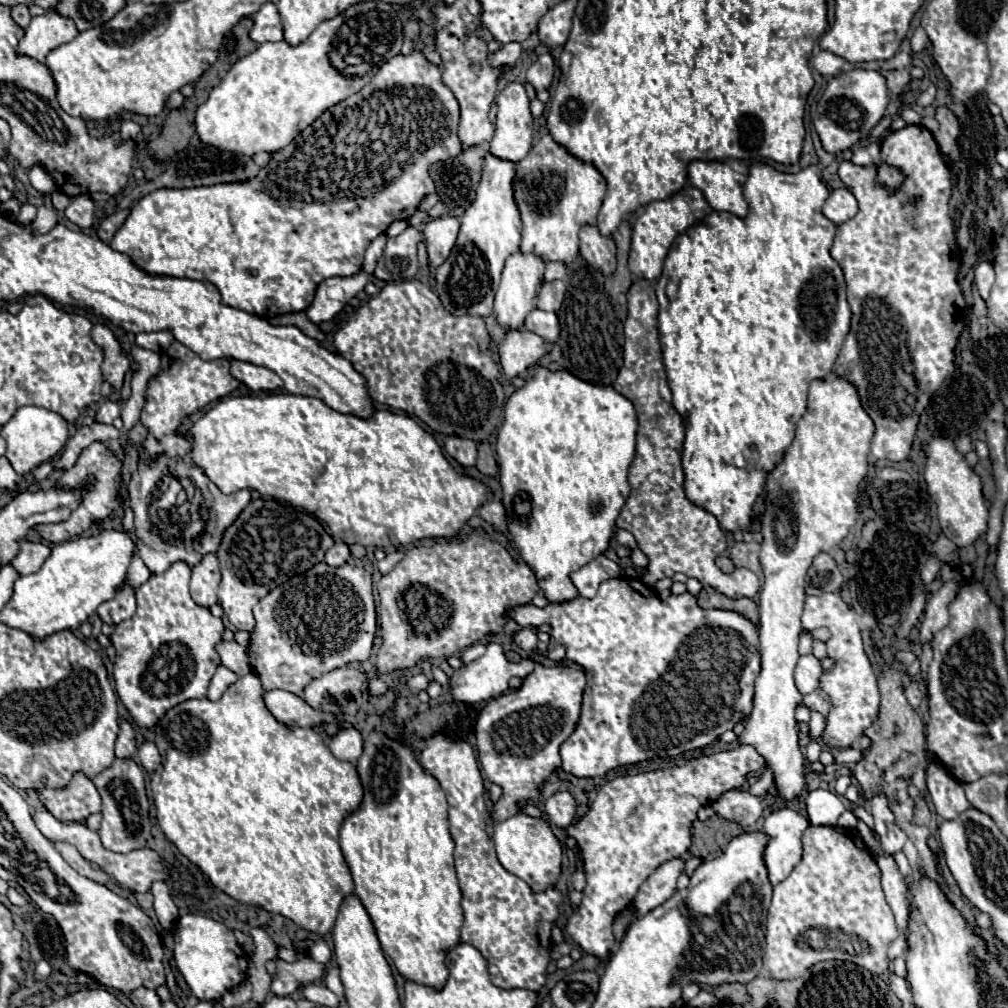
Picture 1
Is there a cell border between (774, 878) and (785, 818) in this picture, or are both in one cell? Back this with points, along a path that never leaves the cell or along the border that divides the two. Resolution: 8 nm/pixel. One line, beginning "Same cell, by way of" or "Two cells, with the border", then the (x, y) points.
Same cell, by way of (781, 832)

